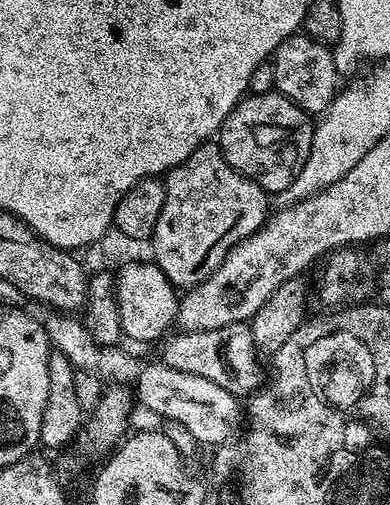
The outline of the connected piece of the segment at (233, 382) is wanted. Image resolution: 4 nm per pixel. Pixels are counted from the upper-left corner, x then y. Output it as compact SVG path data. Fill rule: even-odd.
M247 322L232 323L216 331L177 334L168 355L170 366L182 373L197 374L215 385L227 388L236 397L248 397L260 390L260 359ZM260 358L260 359L259 359ZM244 395L244 396L242 396Z

